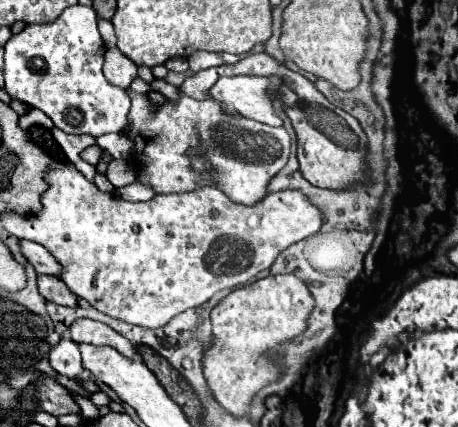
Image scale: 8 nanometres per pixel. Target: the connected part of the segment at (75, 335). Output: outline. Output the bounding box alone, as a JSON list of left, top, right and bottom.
[68,319,142,361]

